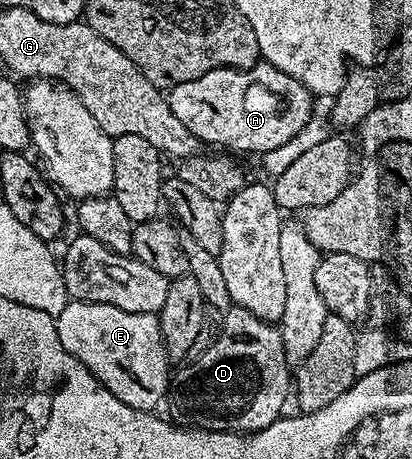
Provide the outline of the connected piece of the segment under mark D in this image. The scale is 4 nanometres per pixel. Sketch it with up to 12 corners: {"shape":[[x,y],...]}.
{"shape":[[232,305],[172,376],[172,422],[255,433],[293,393],[278,324]]}

